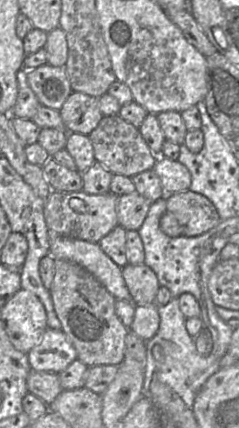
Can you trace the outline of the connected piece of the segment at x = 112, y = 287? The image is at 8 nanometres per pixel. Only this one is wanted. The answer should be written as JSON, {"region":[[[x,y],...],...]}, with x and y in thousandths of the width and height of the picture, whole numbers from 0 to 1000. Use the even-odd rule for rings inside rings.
{"region":[[[209,542],[205,593],[226,603],[276,605],[347,621],[485,699],[548,703],[510,626],[423,582],[410,565],[222,549]]]}

